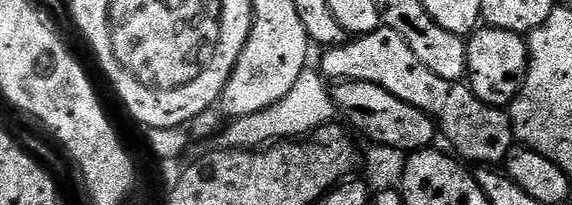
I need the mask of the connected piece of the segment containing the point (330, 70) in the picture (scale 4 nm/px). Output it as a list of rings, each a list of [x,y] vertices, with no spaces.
[[[385,25],[367,35],[351,38],[341,47],[329,48],[322,56],[320,70],[327,80],[375,83],[400,97],[400,101],[416,105],[416,109],[434,118],[441,138],[443,135],[454,146],[453,154],[467,164],[505,164],[506,154],[515,146],[514,129],[503,108],[480,101],[465,82],[444,81],[444,77],[436,77],[436,73],[432,73],[432,69],[428,69],[412,49],[408,49],[408,41]]]

